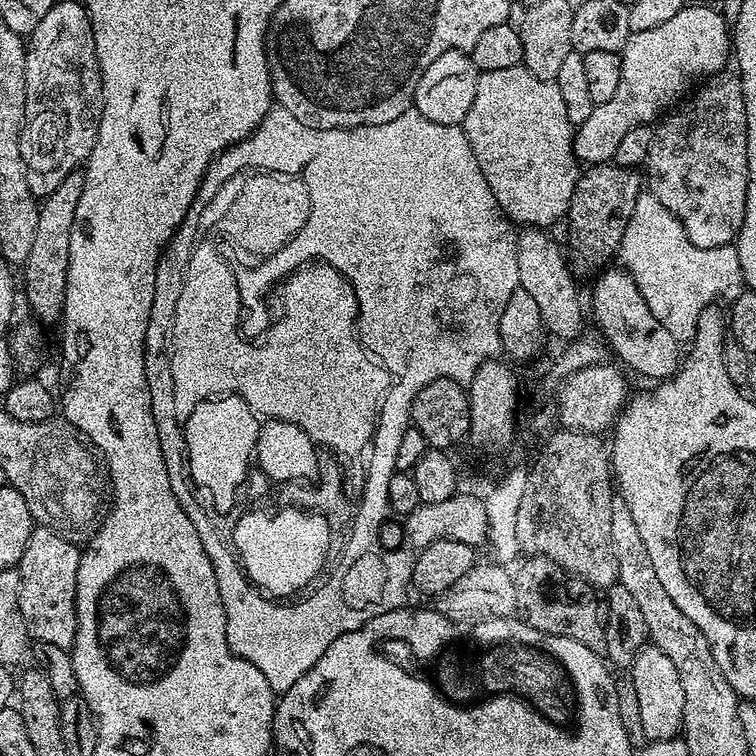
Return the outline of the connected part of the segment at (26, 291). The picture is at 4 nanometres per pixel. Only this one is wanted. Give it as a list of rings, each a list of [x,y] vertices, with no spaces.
[[[80,170],[74,171],[59,184],[58,190],[43,197],[38,207],[38,226],[34,229],[30,258],[26,258],[22,266],[22,296],[23,299],[24,296],[28,299],[28,304],[32,307],[31,315],[39,318],[45,325],[52,324],[55,320],[57,323],[64,315],[66,278],[70,266],[70,230],[74,230],[74,210],[78,210],[83,189],[84,173]]]

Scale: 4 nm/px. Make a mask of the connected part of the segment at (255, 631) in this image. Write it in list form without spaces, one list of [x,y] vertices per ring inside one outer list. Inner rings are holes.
[[[182,450],[167,452],[164,456],[170,486],[178,498],[182,510],[186,510],[187,517],[198,530],[198,534],[202,538],[202,546],[206,550],[210,562],[214,565],[218,594],[222,598],[222,606],[226,614],[228,645],[236,656],[241,656],[243,660],[248,660],[254,666],[258,666],[258,670],[262,670],[266,682],[270,682],[273,693],[283,694],[286,690],[290,690],[290,686],[294,686],[294,682],[298,682],[298,678],[302,678],[306,674],[306,670],[310,670],[314,666],[314,662],[318,662],[318,658],[322,658],[322,654],[326,654],[326,646],[330,646],[330,642],[334,642],[334,638],[342,638],[342,634],[358,630],[366,622],[378,618],[378,614],[386,614],[393,612],[396,608],[405,607],[407,600],[404,599],[407,598],[408,592],[410,593],[412,588],[414,556],[411,551],[408,551],[409,553],[391,552],[390,549],[383,548],[382,536],[356,536],[356,540],[346,540],[343,545],[344,561],[333,570],[332,577],[313,596],[308,596],[305,600],[298,601],[297,604],[277,602],[262,594],[260,588],[250,583],[244,569],[238,563],[235,551],[216,552],[218,529],[206,514],[201,497],[188,492],[188,480],[184,478],[181,471],[180,454],[182,454]]]

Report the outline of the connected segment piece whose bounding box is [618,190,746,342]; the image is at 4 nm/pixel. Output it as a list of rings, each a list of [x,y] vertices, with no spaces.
[[[647,190],[641,191],[638,202],[634,202],[634,214],[630,214],[626,234],[622,234],[618,260],[634,278],[635,288],[650,306],[650,314],[678,342],[691,341],[702,310],[720,302],[716,300],[730,302],[746,288],[735,243],[717,248],[694,246],[677,216]]]

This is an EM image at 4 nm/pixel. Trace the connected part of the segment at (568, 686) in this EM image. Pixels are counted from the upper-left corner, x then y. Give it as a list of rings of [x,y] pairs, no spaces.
[[[497,644],[484,650],[476,660],[476,680],[488,694],[507,694],[531,704],[554,724],[568,726],[577,715],[576,688],[568,671],[547,652],[525,644]]]

